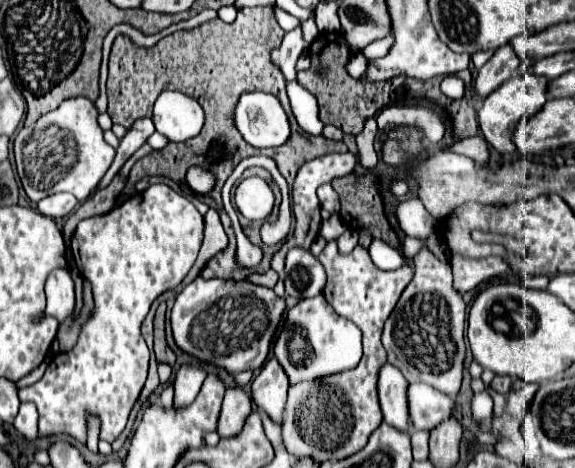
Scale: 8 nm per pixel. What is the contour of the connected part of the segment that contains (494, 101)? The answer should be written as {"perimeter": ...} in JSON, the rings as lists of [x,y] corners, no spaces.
{"perimeter":[[[524,73],[524,75],[516,75],[510,81],[502,83],[494,93],[490,93],[484,99],[484,103],[478,111],[478,125],[484,133],[484,139],[498,153],[502,153],[502,155],[518,153],[518,147],[512,141],[514,129],[524,115],[534,115],[534,113],[538,113],[538,109],[542,109],[542,105],[546,103],[546,89],[548,89],[548,79],[536,77],[532,73]]]}

